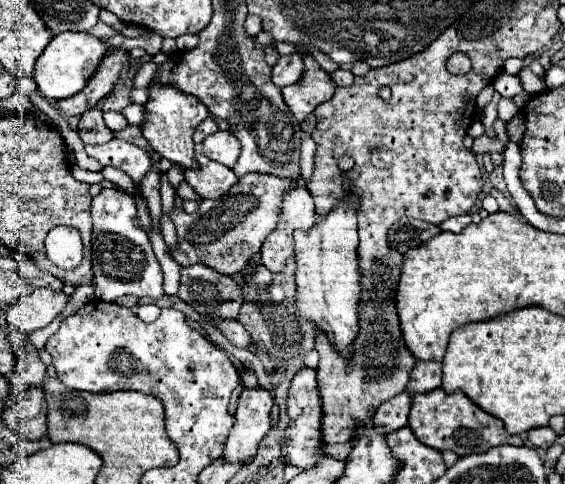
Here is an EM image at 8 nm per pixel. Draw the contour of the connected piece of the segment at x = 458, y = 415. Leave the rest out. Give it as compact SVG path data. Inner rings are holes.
M434 389L428 393L412 395L408 425L420 443L438 451L452 449L456 455L486 453L490 447L498 447L498 445L516 445L516 447L524 445L524 439L520 435L510 435L500 419L484 413L478 405L468 401L468 397L460 391L448 395L444 389Z

